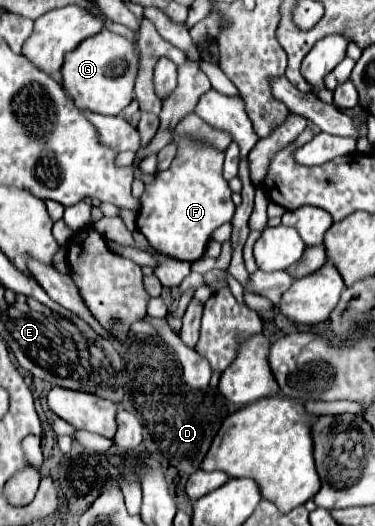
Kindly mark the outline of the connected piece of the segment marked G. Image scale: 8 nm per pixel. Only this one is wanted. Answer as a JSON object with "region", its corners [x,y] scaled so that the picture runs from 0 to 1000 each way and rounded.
{"region":[[[275,55],[264,59],[264,67],[227,74],[200,97],[189,97],[189,105],[173,105],[163,146],[179,181],[216,211],[317,219],[355,188],[365,131],[371,108],[360,101],[360,86],[344,82],[333,70]]]}

